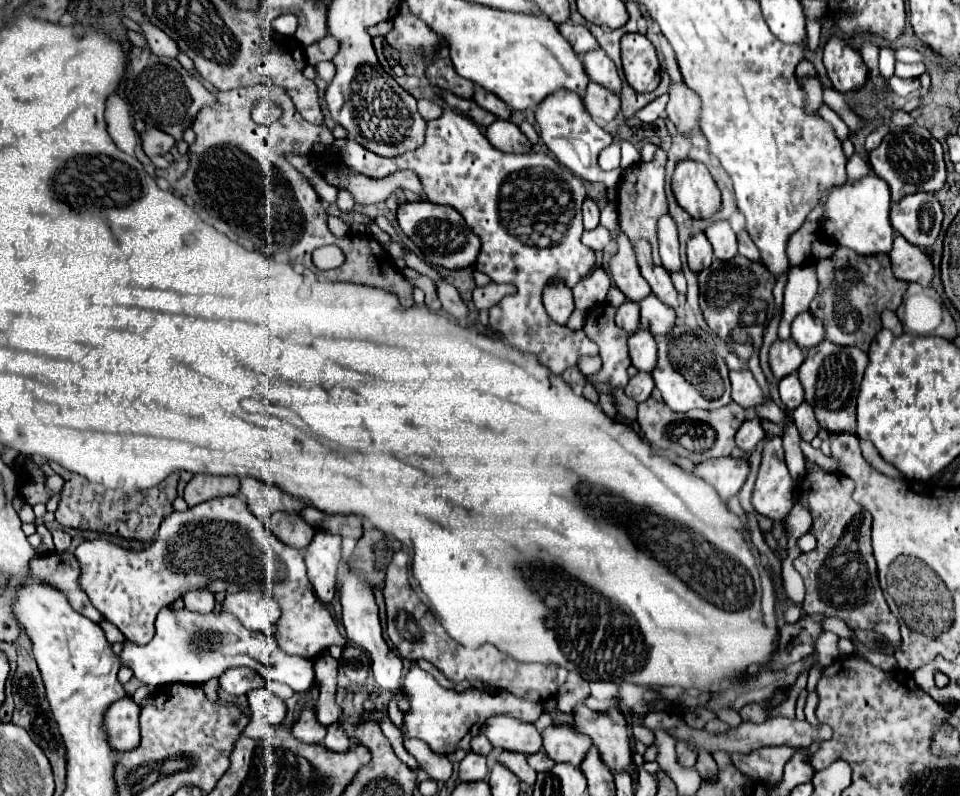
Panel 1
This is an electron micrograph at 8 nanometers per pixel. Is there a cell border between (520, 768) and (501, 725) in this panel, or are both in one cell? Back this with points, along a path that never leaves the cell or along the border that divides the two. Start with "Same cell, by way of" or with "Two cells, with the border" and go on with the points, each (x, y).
Two cells, with the border (502, 751), (518, 752), (521, 754), (525, 754), (525, 756), (528, 757)

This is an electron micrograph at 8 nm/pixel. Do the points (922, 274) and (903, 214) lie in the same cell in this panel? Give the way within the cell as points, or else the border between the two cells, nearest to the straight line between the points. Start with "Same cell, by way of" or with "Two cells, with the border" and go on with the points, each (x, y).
Two cells, with the border (897, 234), (903, 236), (903, 238), (905, 238), (907, 242), (913, 244), (913, 246), (918, 246), (919, 248), (925, 250)

